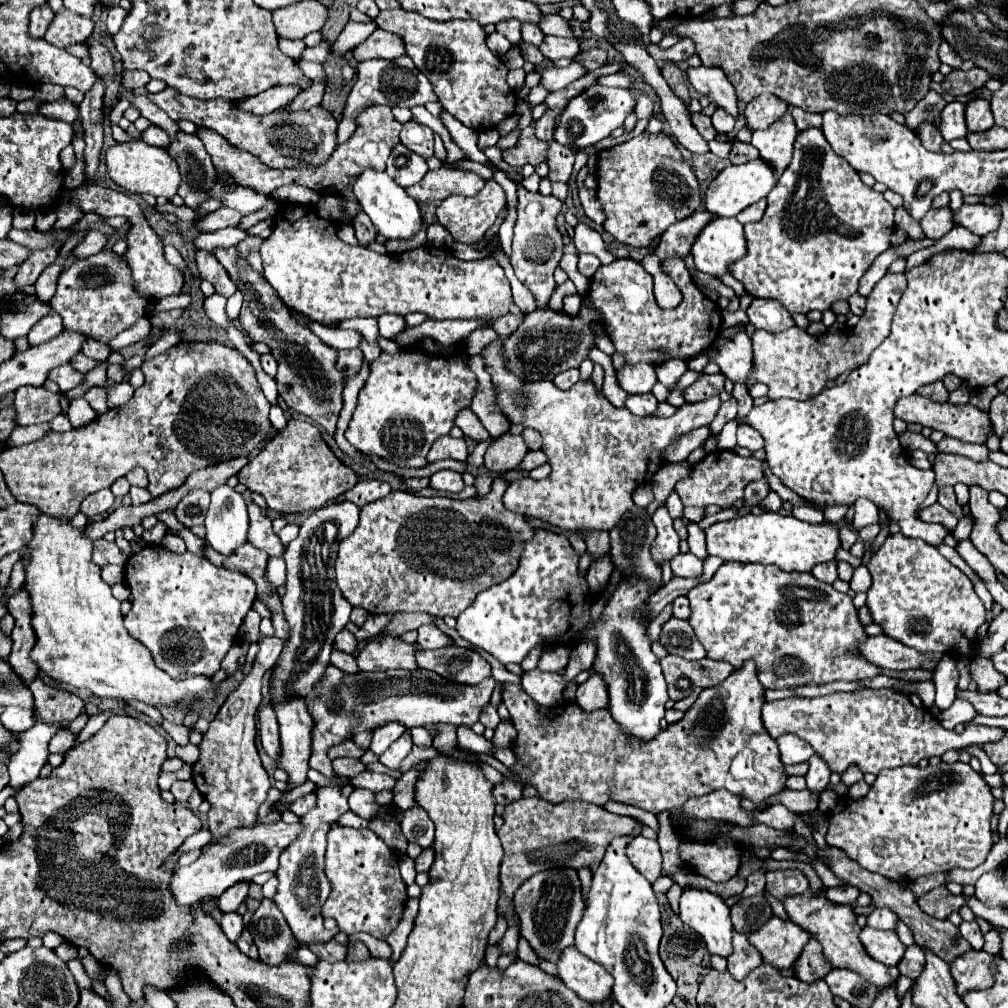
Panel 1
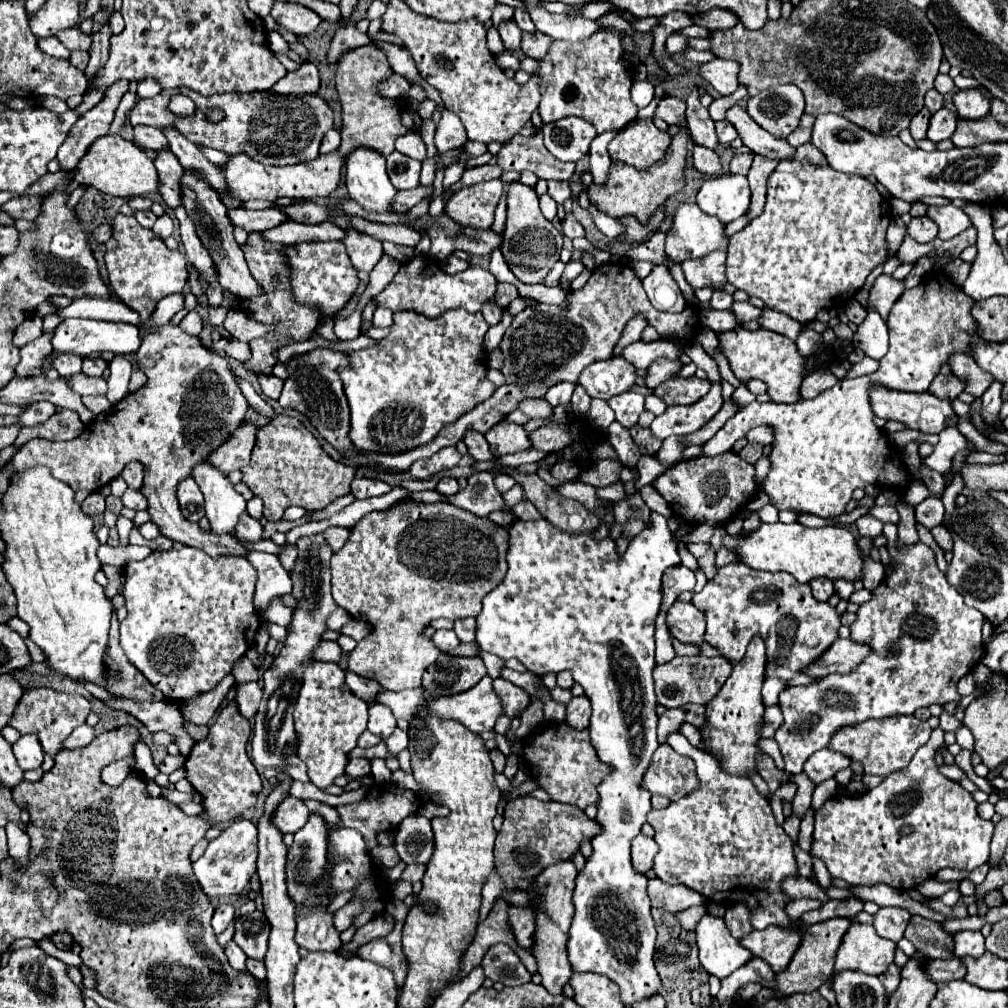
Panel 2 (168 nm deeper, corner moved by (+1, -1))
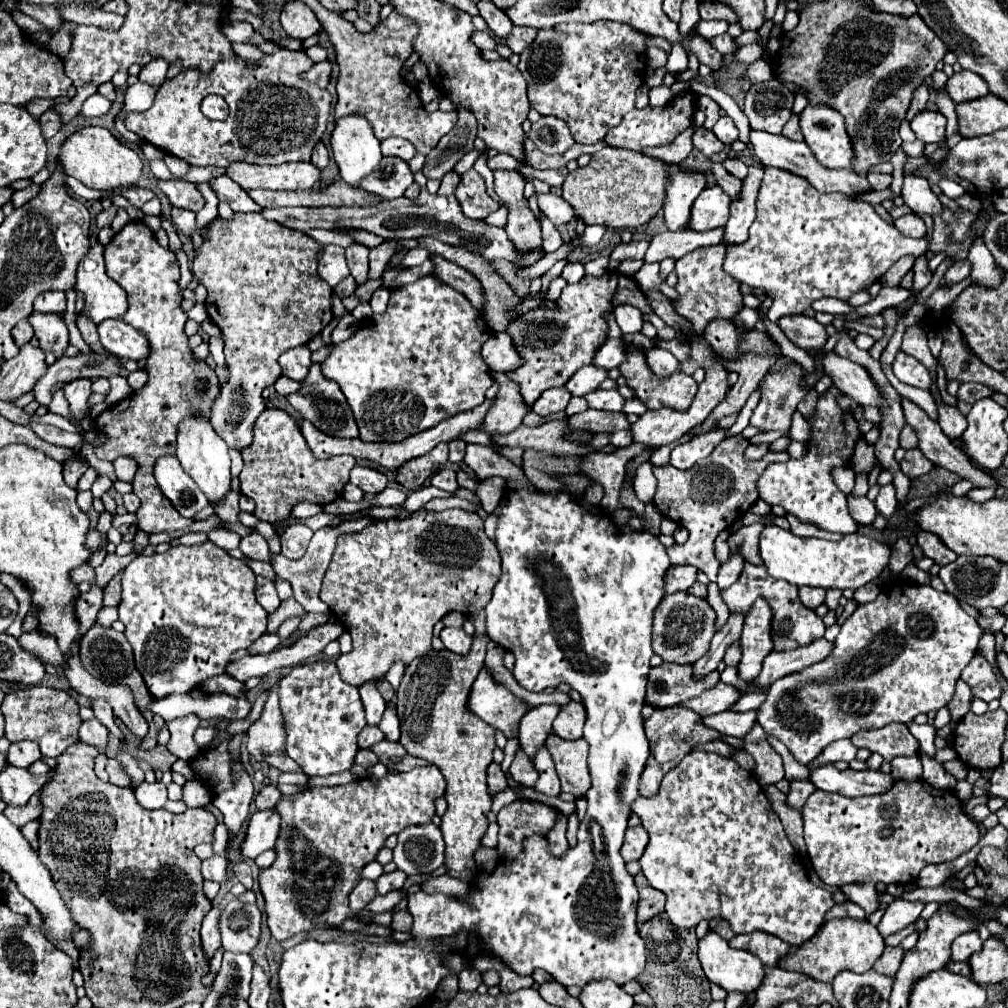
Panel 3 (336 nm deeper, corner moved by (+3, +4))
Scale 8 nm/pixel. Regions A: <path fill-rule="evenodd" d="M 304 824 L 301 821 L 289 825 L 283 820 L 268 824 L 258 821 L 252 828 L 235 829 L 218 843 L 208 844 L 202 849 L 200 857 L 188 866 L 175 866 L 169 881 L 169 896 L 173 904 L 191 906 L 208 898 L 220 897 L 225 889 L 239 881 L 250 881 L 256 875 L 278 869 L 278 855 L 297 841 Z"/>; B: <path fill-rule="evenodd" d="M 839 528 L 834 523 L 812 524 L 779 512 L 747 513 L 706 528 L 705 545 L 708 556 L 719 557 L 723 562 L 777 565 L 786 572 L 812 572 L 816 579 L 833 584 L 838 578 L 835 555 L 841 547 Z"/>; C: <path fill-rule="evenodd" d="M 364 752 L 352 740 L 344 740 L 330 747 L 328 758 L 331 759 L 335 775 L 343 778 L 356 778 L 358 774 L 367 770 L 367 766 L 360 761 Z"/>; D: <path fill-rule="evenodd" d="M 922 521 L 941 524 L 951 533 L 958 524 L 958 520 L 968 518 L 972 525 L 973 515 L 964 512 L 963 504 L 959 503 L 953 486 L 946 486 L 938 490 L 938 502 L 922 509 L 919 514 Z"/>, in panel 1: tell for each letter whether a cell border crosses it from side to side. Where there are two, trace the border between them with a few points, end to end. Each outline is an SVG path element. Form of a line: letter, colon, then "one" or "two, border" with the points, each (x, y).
A: one
B: two, border (834, 560), (817, 562), (810, 569), (811, 571)
C: two, border (331, 760), (337, 756), (348, 756), (359, 760)
D: two, border (937, 503), (939, 502), (947, 508), (957, 520)

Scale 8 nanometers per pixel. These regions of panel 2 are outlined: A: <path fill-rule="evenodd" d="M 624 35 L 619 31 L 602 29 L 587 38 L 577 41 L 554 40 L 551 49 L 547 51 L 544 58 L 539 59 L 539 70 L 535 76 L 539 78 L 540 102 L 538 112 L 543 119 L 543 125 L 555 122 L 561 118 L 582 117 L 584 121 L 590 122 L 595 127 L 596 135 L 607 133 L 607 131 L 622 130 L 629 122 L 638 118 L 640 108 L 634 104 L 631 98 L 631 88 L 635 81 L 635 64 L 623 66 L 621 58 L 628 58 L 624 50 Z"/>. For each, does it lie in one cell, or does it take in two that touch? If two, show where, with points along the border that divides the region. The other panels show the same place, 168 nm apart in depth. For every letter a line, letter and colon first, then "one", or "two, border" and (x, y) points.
A: one

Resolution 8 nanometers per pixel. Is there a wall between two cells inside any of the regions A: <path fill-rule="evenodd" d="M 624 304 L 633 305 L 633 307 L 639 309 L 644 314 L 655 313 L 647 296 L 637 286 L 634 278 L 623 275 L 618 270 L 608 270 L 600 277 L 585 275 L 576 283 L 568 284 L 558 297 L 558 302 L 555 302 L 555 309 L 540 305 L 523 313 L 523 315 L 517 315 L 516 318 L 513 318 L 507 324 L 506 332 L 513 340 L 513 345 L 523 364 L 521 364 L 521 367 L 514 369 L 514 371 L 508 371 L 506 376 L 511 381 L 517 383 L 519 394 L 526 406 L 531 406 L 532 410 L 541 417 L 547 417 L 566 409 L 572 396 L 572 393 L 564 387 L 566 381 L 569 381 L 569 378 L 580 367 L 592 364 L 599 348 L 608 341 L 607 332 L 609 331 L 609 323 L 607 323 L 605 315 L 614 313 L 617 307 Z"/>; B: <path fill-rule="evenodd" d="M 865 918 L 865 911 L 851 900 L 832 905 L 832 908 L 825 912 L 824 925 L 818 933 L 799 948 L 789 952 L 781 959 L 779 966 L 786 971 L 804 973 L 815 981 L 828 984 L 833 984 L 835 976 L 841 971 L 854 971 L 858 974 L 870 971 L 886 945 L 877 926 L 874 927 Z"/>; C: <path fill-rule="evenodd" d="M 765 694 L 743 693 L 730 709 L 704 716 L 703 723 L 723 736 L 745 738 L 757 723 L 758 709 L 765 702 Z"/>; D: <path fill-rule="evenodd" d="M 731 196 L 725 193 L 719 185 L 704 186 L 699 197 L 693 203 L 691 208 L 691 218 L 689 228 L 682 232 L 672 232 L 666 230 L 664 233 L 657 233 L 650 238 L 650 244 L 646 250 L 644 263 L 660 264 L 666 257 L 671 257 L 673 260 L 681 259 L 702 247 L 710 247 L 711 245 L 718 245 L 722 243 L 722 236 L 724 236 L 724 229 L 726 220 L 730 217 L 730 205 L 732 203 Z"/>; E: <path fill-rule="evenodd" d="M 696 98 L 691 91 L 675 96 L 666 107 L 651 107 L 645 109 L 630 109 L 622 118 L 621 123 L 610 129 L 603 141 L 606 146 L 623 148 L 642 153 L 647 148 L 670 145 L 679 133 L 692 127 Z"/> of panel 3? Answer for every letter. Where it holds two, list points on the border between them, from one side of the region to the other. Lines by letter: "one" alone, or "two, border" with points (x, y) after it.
A: two, border (563, 386), (547, 388), (533, 402), (532, 406)
B: two, border (864, 920), (845, 916), (830, 918), (824, 922)
C: two, border (730, 709), (738, 711), (757, 710)
D: two, border (723, 226), (716, 226), (704, 231), (689, 228)
E: one

